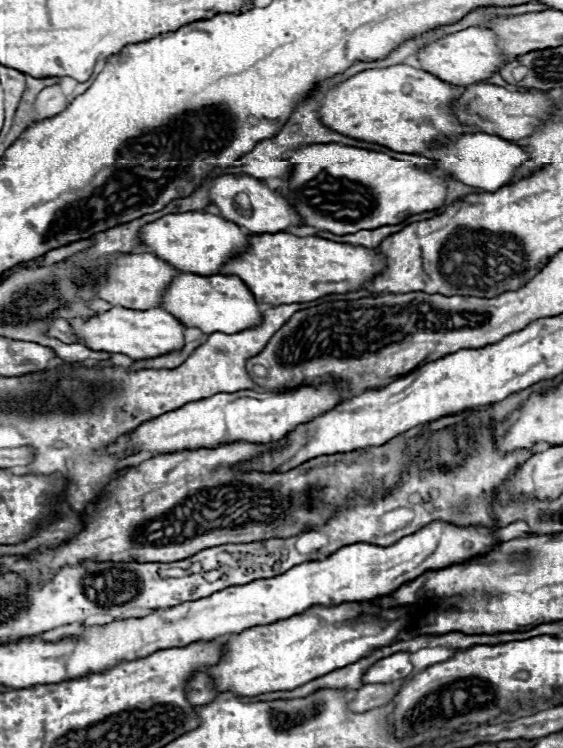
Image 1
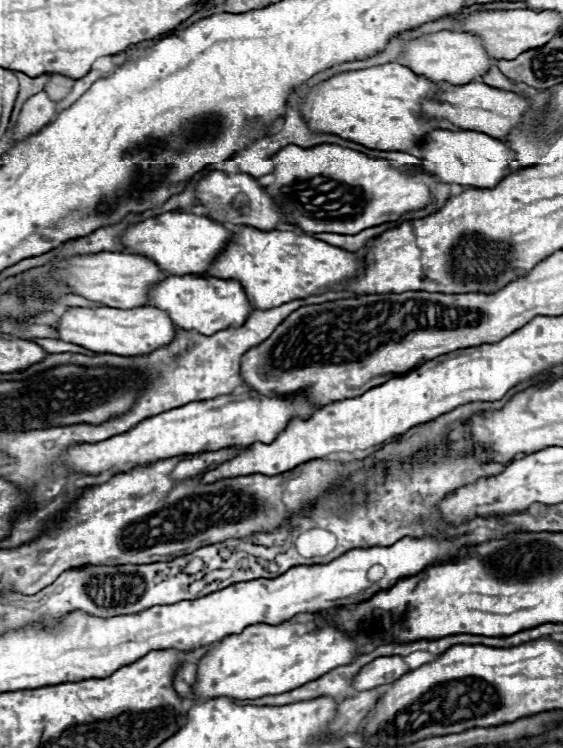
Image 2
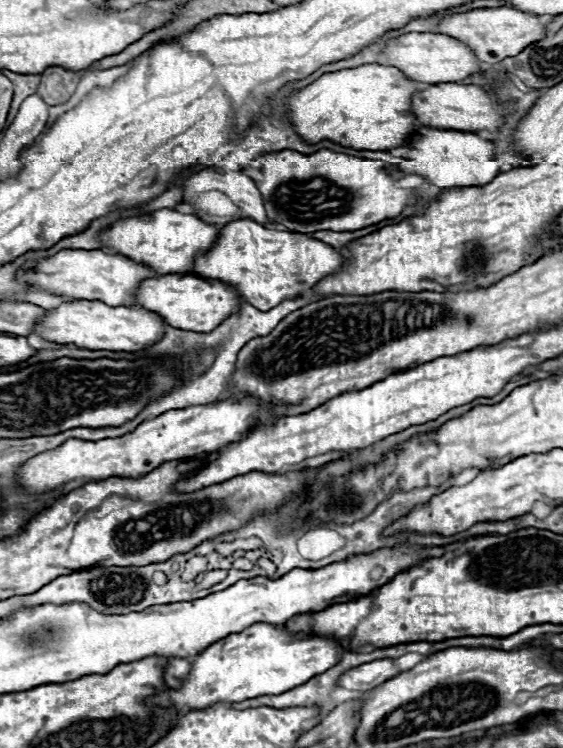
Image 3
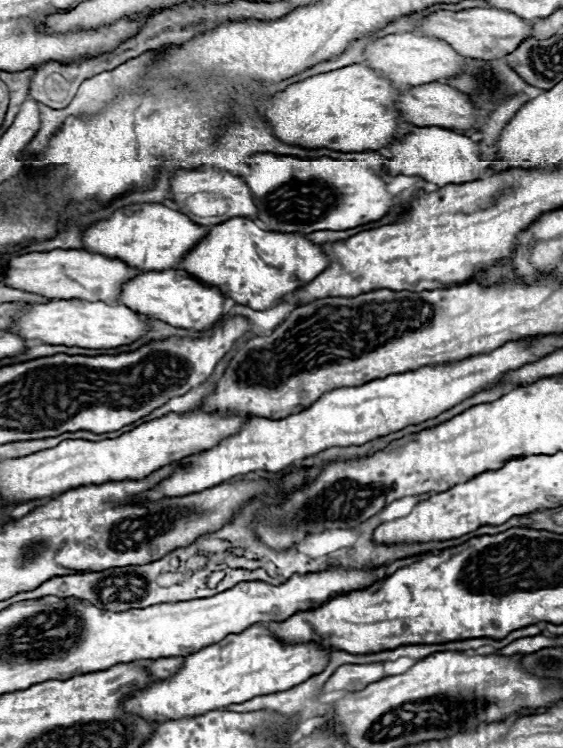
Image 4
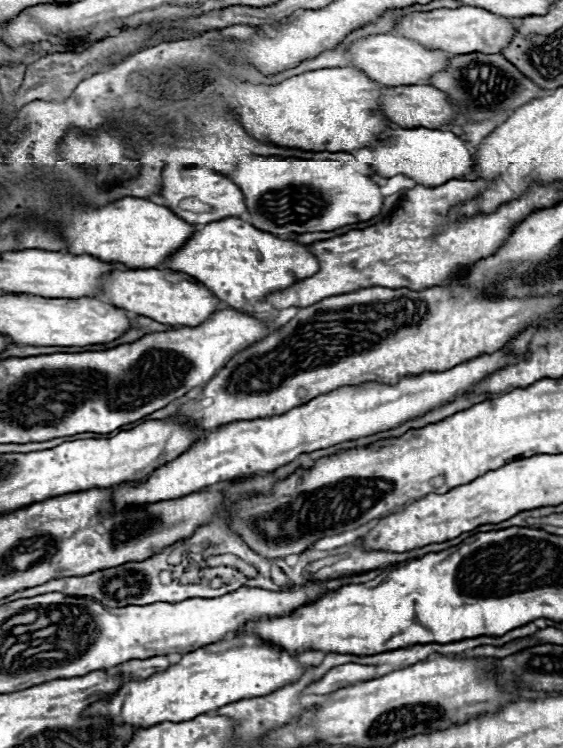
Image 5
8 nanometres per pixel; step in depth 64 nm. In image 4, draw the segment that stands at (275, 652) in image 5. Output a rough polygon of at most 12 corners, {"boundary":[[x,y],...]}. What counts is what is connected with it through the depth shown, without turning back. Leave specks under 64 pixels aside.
{"boundary":[[262,624],[184,658],[122,702],[146,722],[274,694],[330,650]]}

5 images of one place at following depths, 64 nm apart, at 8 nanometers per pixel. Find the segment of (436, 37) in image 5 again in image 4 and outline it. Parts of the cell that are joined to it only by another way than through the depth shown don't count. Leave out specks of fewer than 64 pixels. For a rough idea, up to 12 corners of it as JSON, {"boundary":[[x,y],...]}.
{"boundary":[[496,8],[438,10],[414,34],[444,40],[464,58],[494,60],[530,36]]}

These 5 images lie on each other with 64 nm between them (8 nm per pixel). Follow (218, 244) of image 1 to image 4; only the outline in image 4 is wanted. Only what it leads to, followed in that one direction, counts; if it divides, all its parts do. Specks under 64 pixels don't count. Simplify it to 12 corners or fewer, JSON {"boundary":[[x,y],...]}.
{"boundary":[[164,204],[86,226],[84,250],[178,268],[206,230]]}

